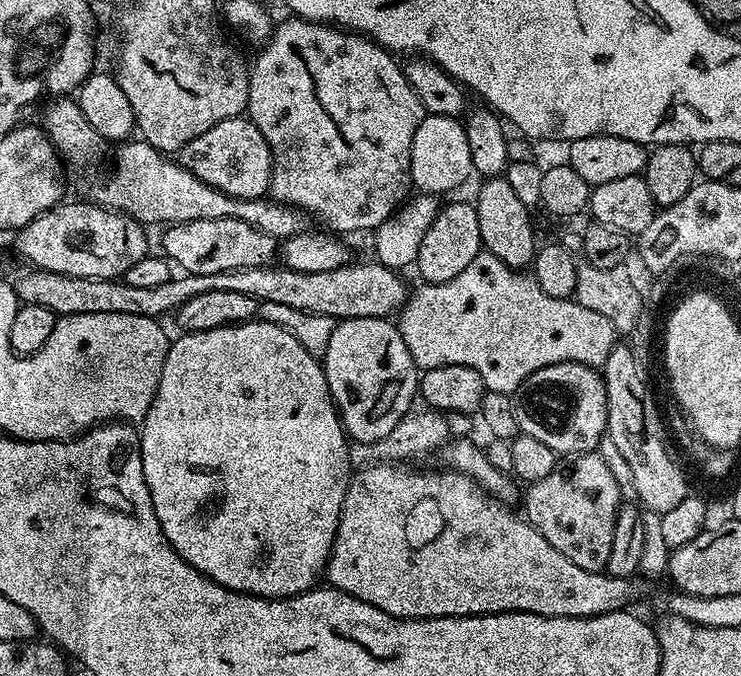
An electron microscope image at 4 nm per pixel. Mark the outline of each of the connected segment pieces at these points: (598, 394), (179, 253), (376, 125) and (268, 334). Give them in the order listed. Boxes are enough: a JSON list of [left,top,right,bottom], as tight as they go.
[[512,362,608,454],[163,218,278,276],[246,18,425,234],[139,319,354,598]]

